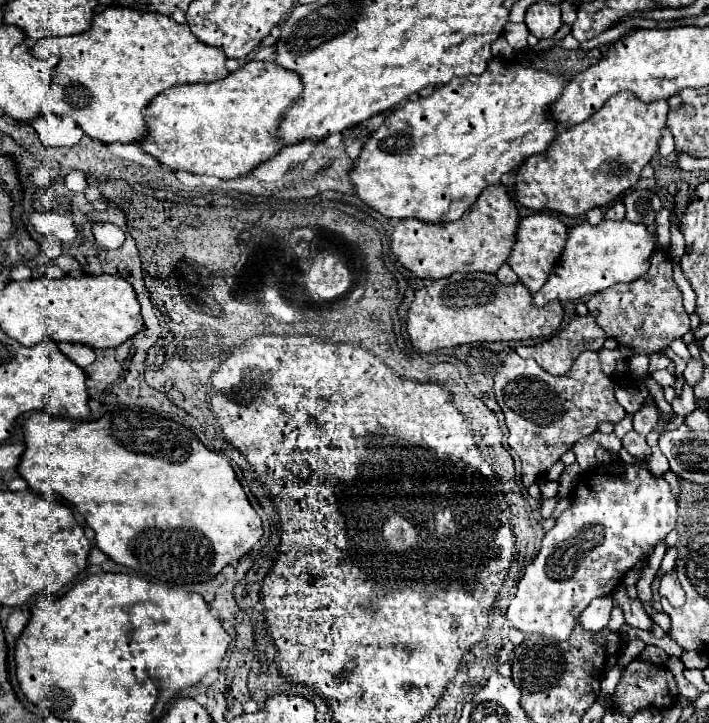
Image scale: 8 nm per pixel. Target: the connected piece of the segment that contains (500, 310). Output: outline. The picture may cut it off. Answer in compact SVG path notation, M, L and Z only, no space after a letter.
M455 273L447 279L427 281L423 289L415 293L415 299L405 317L405 329L411 345L431 355L435 351L453 349L475 343L508 343L525 339L551 337L563 321L563 307L559 301L547 303L545 307L531 305L531 293L523 283L503 285L491 273Z

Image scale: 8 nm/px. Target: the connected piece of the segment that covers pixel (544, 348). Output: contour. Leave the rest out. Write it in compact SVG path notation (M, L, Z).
M593 313L573 315L573 319L549 341L535 347L517 347L521 357L533 357L547 373L563 375L581 351L601 351L607 335L595 323Z

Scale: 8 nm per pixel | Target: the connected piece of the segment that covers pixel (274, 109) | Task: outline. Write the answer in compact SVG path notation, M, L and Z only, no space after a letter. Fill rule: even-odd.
M247 61L235 73L229 73L221 81L177 85L159 93L145 109L147 135L137 145L153 155L161 165L171 171L189 171L193 175L215 175L219 179L235 179L249 175L259 163L271 159L279 149L277 127L283 113L301 95L301 79L271 61Z

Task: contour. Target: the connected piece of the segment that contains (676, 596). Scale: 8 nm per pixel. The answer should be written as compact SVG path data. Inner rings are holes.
M675 571L667 573L663 579L661 579L661 585L659 585L659 595L663 595L671 607L683 607L685 603L685 591L675 575Z

